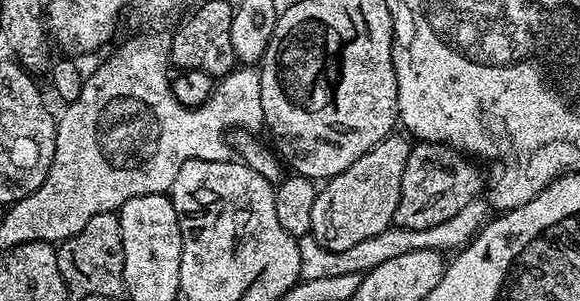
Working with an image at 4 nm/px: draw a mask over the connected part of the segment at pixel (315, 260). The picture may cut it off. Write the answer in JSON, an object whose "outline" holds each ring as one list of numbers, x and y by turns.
{"outline":[[480,198,466,204,464,208,456,212,449,220,444,220,435,227,424,229,404,229,402,227,390,227,377,236,369,237,358,244,346,248,344,252,332,252,326,250,314,237,306,235,298,239,298,247,301,256,302,280,314,280,316,278,331,278,331,276,342,276,350,273,369,273,369,270,379,264,384,264,393,257,404,256,405,252,416,252,424,250,440,250,443,252,454,252,467,245,478,234,482,228,488,213,487,203]]}

